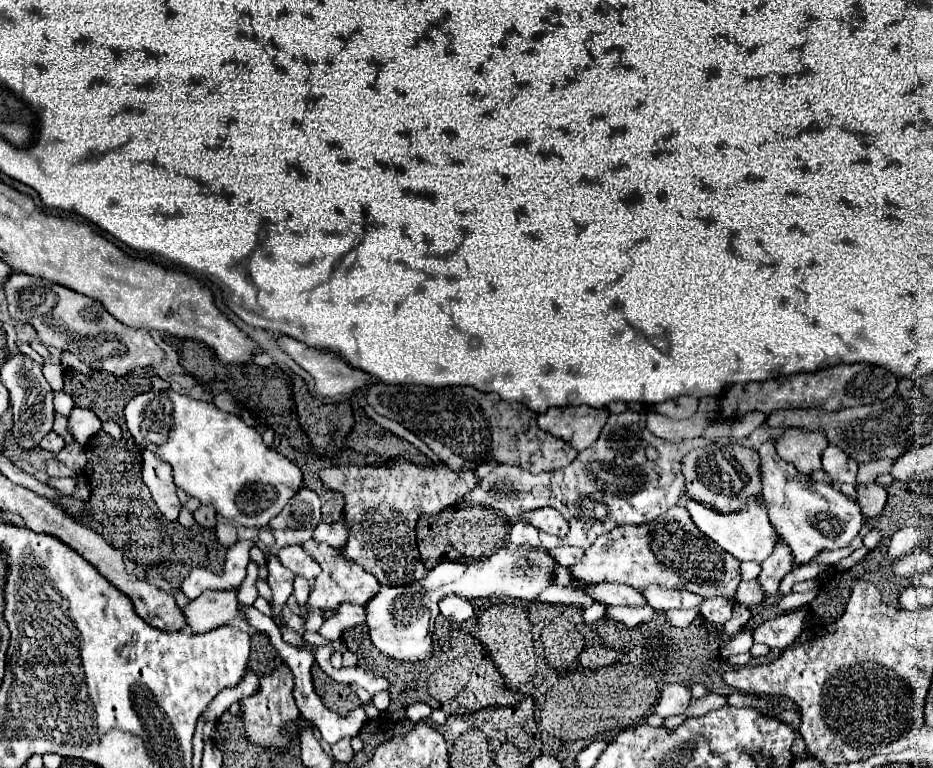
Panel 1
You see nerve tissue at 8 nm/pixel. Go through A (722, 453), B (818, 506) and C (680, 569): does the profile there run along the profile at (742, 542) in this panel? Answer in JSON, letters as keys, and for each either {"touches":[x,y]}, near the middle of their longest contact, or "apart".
{"A":{"touches":[719,512]},"B":{"touches":[768,518]},"C":{"touches":[708,536]}}

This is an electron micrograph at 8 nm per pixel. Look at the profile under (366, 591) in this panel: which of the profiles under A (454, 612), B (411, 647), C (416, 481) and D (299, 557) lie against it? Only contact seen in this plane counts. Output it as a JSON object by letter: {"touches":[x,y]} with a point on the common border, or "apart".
{"A":"apart","B":{"touches":[374,596]},"C":{"touches":[360,565]},"D":{"touches":[312,558]}}

